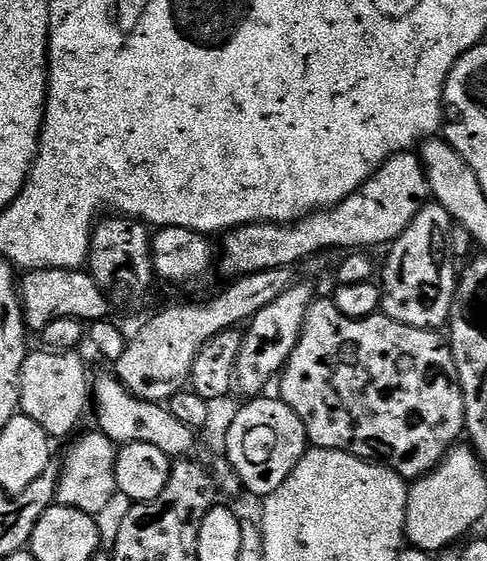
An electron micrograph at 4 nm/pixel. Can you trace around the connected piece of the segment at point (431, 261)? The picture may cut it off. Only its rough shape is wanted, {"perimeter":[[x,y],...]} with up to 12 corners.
{"perimeter":[[428,204],[390,243],[382,313],[439,332],[450,323],[453,223]]}

